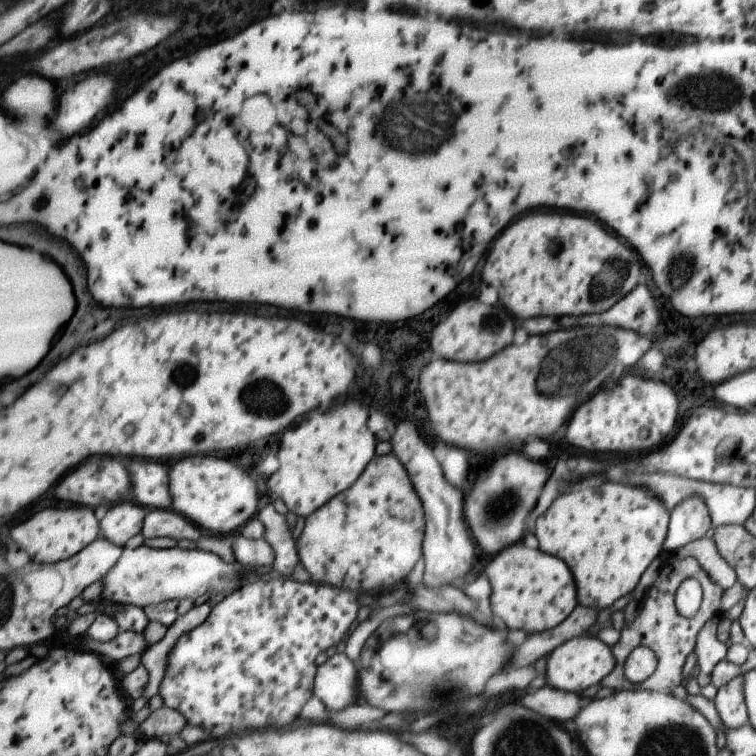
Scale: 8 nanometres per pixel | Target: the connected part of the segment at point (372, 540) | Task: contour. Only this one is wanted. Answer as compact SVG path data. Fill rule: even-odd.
M393 454L373 456L353 486L339 492L329 506L321 506L321 510L305 518L303 530L295 542L297 559L313 583L377 593L377 588L387 588L403 580L421 556L423 520L423 506L413 492L405 468L399 466L399 460Z

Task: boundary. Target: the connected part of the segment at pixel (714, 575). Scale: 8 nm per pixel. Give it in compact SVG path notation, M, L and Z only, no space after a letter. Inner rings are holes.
M702 537L689 542L686 546L680 547L672 553L677 559L693 558L703 568L709 578L728 589L737 580L735 571L721 558L712 538Z

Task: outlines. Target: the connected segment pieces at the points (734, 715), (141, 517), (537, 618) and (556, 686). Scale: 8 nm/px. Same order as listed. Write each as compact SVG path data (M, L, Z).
M741 675L729 680L725 686L717 689L712 703L722 724L727 729L737 729L748 723L748 712L744 704Z
M123 502L108 508L100 521L100 535L111 543L125 548L125 544L144 530L144 521L150 509L143 505Z
M521 541L493 555L485 566L485 576L491 584L491 612L511 630L522 629L529 634L554 629L576 609L575 586L567 566L555 556L525 547Z
M587 634L578 635L563 642L548 655L545 662L546 685L554 690L573 692L573 694L600 683L615 669L615 660L609 648L603 642L599 642L597 637L587 636Z

